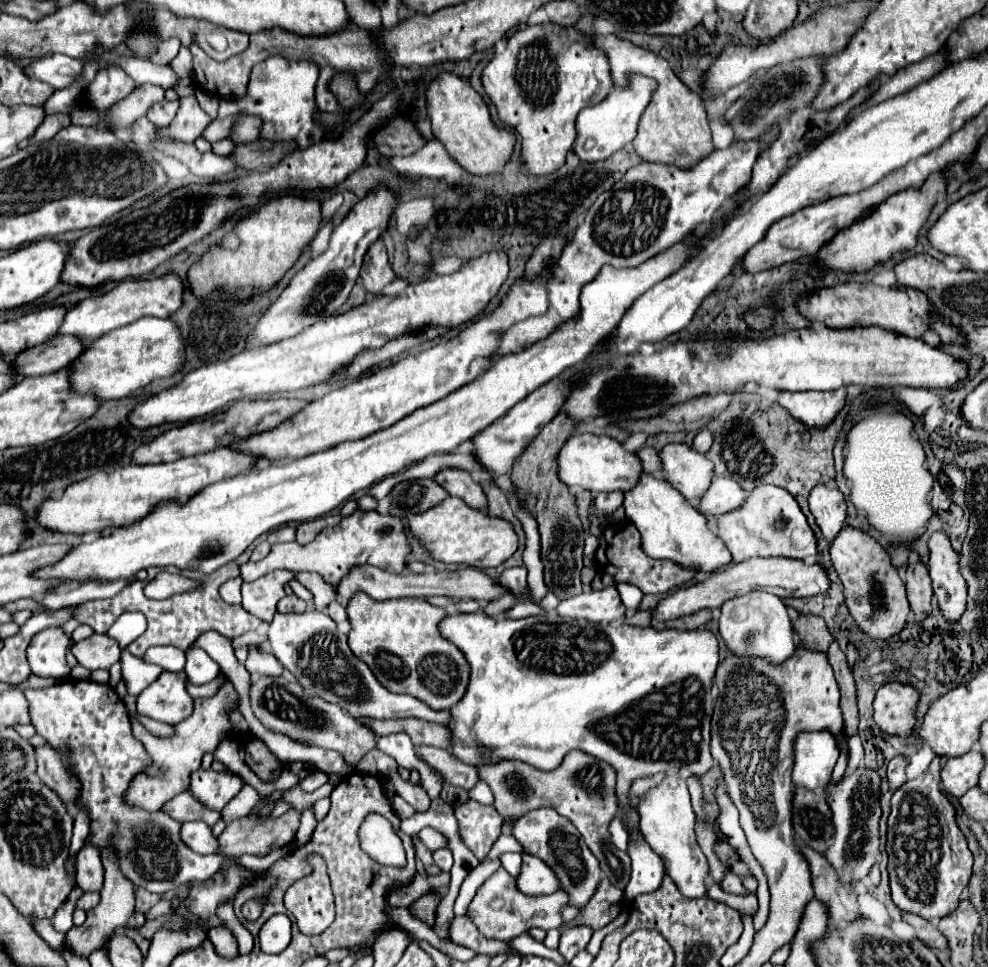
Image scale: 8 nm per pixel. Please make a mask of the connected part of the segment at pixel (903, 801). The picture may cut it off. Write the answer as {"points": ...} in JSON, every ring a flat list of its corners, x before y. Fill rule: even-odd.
{"points":[[936,756,928,772,924,772,916,780,906,782,902,788,894,792,892,812,888,816,888,832,886,832,890,896,898,908,918,914,926,920,940,920,948,912,954,912,972,876,972,854,968,850,964,834,956,826,954,806,946,800,946,794,942,792,942,786,940,786,940,764,942,760]]}

